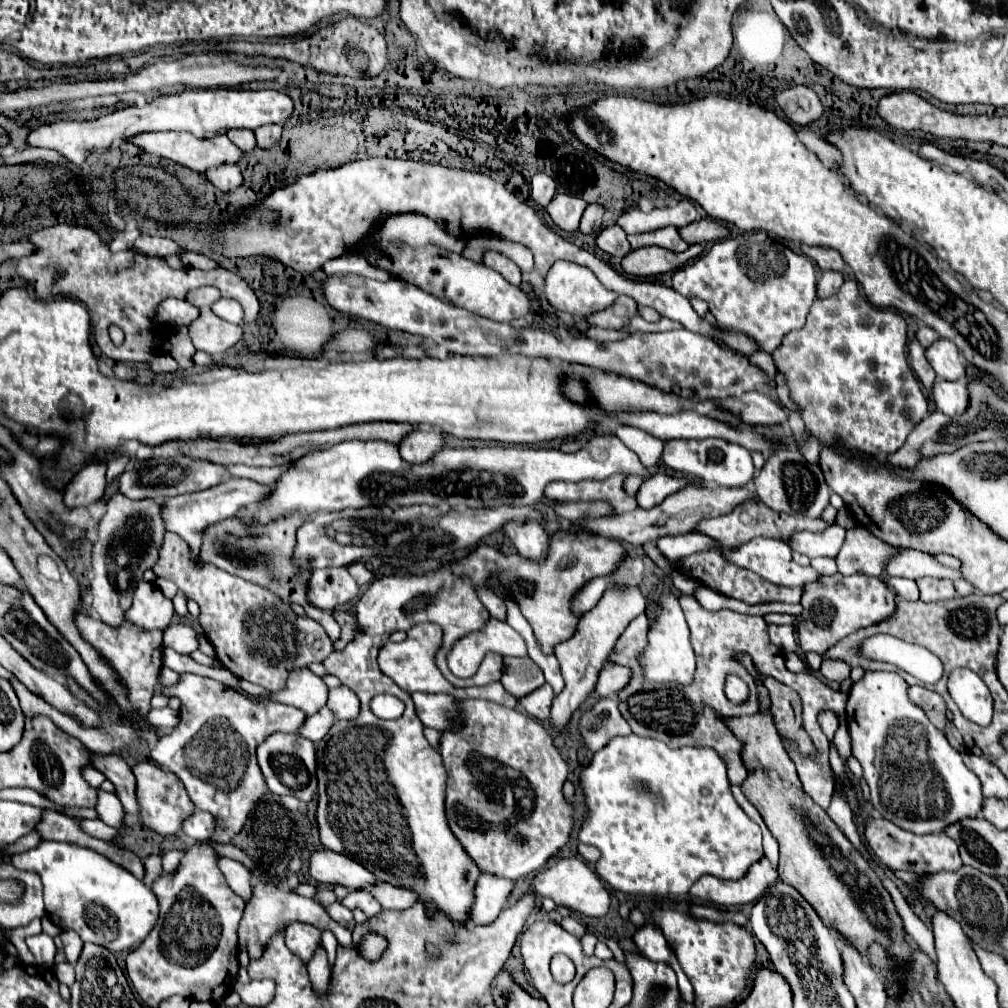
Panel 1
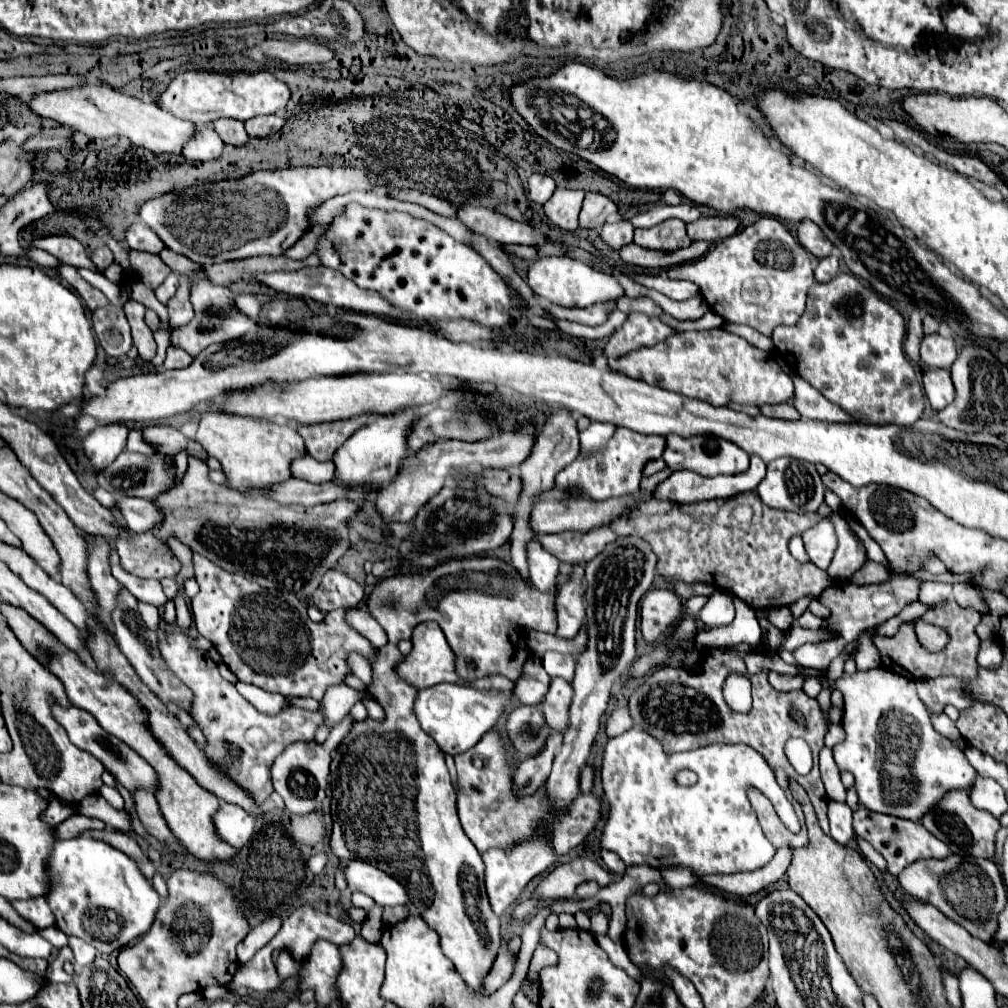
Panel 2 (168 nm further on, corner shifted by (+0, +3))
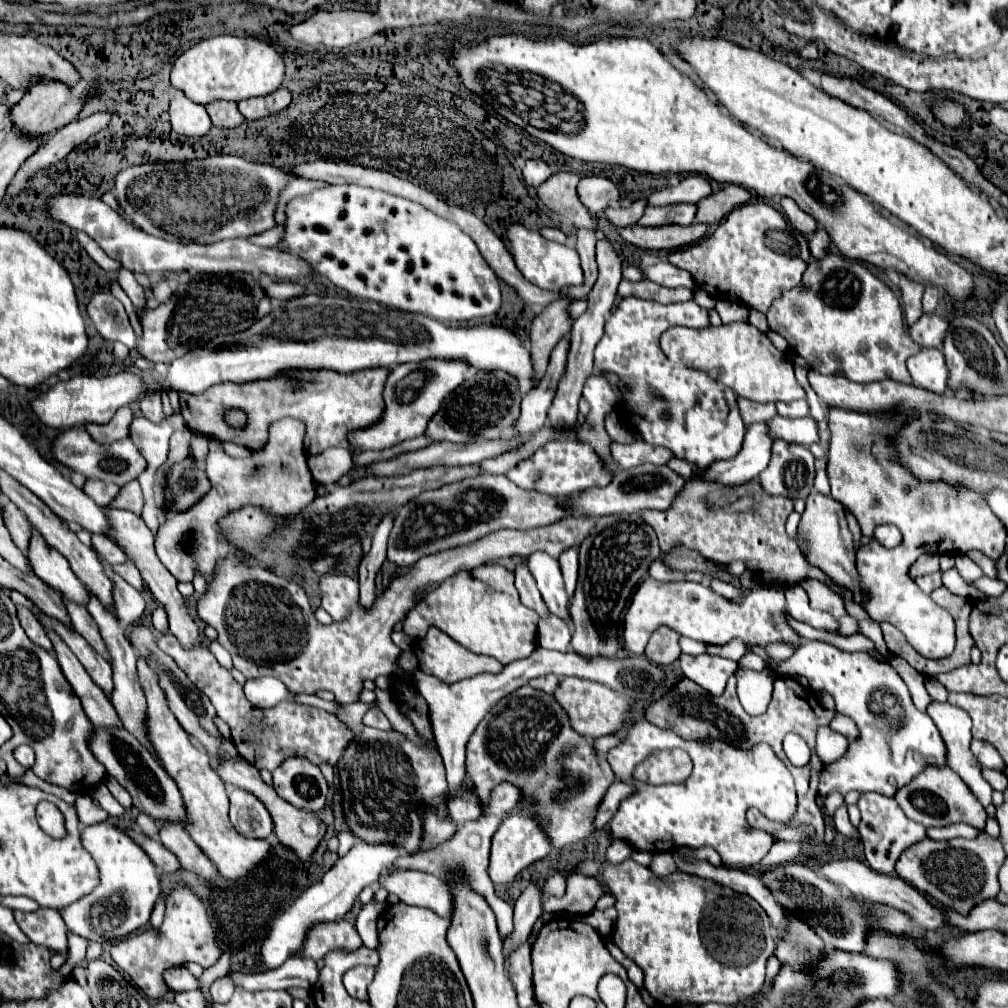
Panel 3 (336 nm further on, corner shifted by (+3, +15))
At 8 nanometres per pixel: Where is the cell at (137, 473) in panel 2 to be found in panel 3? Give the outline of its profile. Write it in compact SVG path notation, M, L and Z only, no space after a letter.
M68 429L64 431L56 441L54 441L54 457L68 465L72 471L82 473L88 479L100 479L100 481L110 481L116 485L126 485L132 479L138 479L138 475L148 467L146 459L138 453L138 449L132 445L130 439L114 441L110 445L100 445L92 441L92 437L84 429Z

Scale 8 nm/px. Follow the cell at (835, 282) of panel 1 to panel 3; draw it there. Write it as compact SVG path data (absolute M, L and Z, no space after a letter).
M818 229L812 237L810 237L810 253L814 259L822 259L826 257L830 251L830 237L824 229Z

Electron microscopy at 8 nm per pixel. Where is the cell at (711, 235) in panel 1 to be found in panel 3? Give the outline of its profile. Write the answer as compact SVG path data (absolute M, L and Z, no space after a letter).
M728 185L710 197L704 197L704 201L698 201L696 207L696 221L706 225L718 225L734 207L748 203L750 193L740 185Z

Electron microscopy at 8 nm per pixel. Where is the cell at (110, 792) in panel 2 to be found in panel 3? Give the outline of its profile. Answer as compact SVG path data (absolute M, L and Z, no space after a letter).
M104 783L96 785L96 789L94 789L92 797L94 797L94 801L96 801L102 809L106 809L112 817L118 817L118 815L122 815L122 813L124 813L124 807L122 807L114 797L112 797L112 793L106 789L106 785L104 785Z

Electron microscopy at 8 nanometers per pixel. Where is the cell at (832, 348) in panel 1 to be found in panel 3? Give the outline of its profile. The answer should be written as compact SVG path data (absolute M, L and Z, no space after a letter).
M830 253L828 257L808 263L802 283L792 291L784 291L778 301L766 313L770 329L780 333L790 349L796 355L804 357L812 369L818 369L826 375L842 375L856 383L870 383L892 379L900 383L912 383L912 377L906 369L906 359L920 351L910 335L904 331L904 315L900 303L892 289L882 283L874 273L870 273L862 263L852 263L850 259Z

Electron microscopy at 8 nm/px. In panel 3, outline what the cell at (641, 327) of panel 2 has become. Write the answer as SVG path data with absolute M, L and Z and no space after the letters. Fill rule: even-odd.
M636 297L622 299L618 303L618 307L606 317L604 335L594 349L594 367L604 369L604 371L612 371L612 373L620 375L626 385L630 385L632 395L630 395L628 403L622 405L620 415L628 427L634 427L642 433L646 443L664 445L666 449L672 449L672 453L678 459L684 459L684 461L698 465L698 467L708 467L714 461L736 457L736 453L740 451L740 445L744 441L746 429L744 429L744 421L738 413L736 395L732 389L712 381L702 371L694 371L694 369L686 369L686 367L672 367L668 363L668 359L664 357L664 353L658 347L658 339L668 327L674 327L674 325L706 327L708 325L708 311L698 307L694 301L662 305L656 301L644 301L644 299L636 299ZM652 393L656 393L656 395L660 393L660 395L664 395L664 399L662 401L654 401L654 399L644 401L644 395L652 395Z

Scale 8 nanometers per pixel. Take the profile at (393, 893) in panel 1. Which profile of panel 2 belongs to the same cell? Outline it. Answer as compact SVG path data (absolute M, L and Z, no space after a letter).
M385 907L383 921L385 921L387 925L393 925L393 923L403 921L407 915L409 915L409 911L407 911L407 909L399 909L399 907Z

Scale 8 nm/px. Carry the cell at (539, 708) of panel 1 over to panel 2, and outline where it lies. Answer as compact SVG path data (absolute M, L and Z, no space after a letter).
M555 677L551 681L549 693L545 697L545 701L539 705L547 717L547 723L551 725L551 729L565 733L569 727L569 705L573 699L573 685L565 679Z

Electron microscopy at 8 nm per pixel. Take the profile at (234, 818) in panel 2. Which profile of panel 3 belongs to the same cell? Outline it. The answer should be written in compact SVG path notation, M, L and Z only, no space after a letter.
M232 789L230 793L230 821L234 829L244 837L266 839L274 831L266 807L252 793L242 789Z

